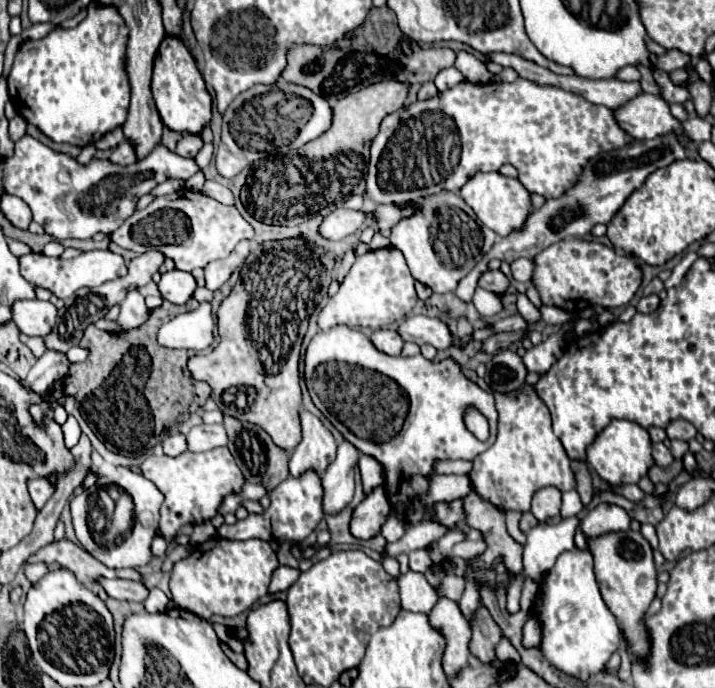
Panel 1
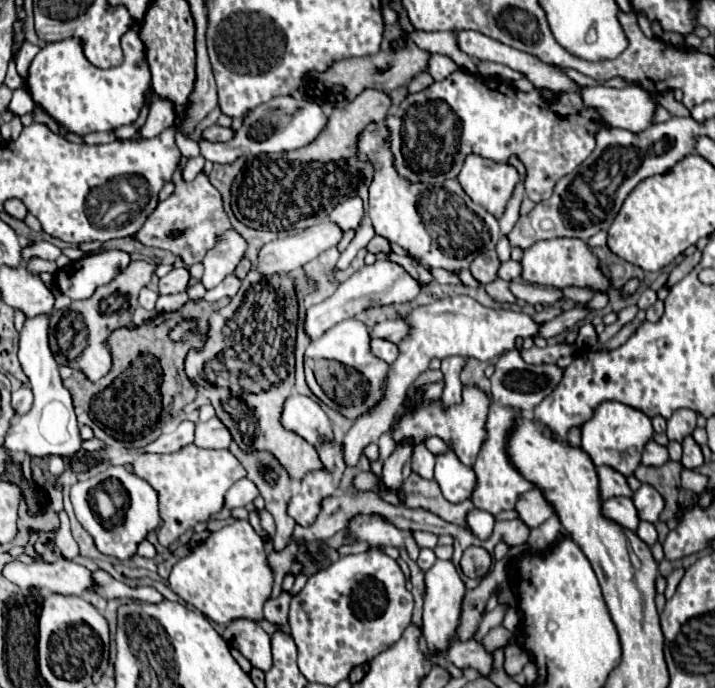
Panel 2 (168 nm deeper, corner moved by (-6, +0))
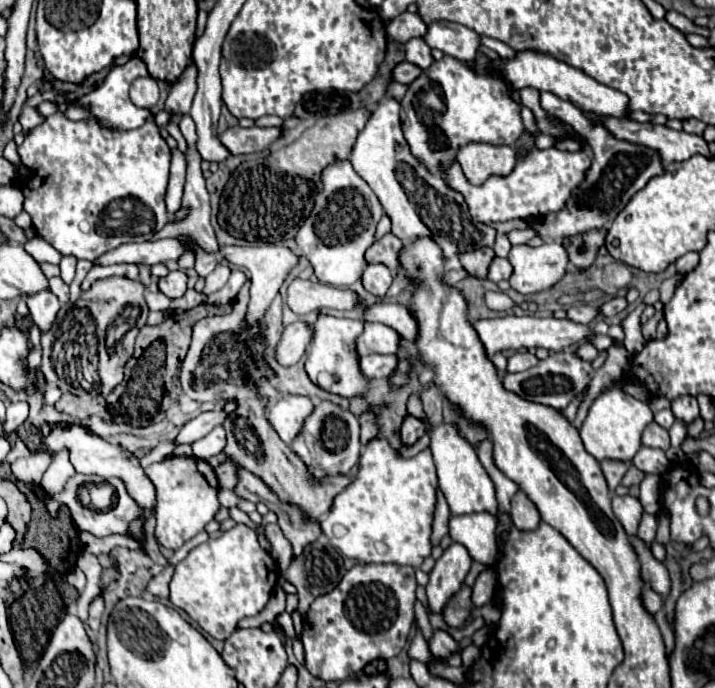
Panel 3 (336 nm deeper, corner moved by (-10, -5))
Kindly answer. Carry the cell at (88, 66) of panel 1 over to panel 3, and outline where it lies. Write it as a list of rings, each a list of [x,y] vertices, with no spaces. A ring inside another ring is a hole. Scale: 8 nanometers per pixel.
[[[130,58],[128,64],[120,66],[120,68],[114,68],[104,84],[100,88],[96,88],[94,92],[86,94],[78,104],[90,104],[92,106],[92,116],[96,116],[104,126],[108,128],[118,128],[118,130],[134,130],[134,128],[140,128],[148,118],[150,118],[150,110],[146,108],[136,108],[128,96],[128,90],[130,90],[130,84],[132,80],[140,78],[140,76],[148,76],[146,72],[146,64],[140,60],[140,58]]]

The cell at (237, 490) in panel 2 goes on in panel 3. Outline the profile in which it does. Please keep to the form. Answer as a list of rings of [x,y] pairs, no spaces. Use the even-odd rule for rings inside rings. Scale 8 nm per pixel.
[[[218,490],[218,502],[226,508],[232,508],[232,506],[238,506],[240,498],[232,490]]]

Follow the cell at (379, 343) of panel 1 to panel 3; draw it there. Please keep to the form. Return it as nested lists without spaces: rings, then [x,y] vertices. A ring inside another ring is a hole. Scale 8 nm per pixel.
[[[368,354],[360,358],[360,368],[366,378],[386,378],[396,366],[396,356]]]

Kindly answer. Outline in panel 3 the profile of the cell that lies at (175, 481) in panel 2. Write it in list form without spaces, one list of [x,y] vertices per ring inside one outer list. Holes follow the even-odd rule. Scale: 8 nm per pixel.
[[[168,458],[160,464],[144,468],[146,476],[156,486],[156,538],[162,546],[178,550],[184,542],[192,540],[218,512],[218,480],[210,464],[198,458]]]

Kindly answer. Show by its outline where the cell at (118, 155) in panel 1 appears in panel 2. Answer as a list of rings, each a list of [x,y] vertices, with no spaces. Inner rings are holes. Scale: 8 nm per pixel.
[[[154,99],[146,117],[146,123],[138,131],[140,139],[154,139],[154,135],[160,135],[166,127],[174,125],[174,111],[172,103],[164,99]]]

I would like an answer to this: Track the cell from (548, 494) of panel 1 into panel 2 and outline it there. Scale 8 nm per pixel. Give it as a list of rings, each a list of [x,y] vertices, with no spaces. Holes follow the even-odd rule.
[[[532,489],[524,495],[520,495],[518,503],[516,503],[516,511],[520,513],[520,519],[528,527],[538,527],[554,515],[552,503],[542,495],[540,489]]]

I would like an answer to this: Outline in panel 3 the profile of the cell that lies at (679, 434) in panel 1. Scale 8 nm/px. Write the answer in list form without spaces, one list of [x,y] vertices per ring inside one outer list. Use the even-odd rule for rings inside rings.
[[[678,396],[678,400],[672,400],[672,412],[678,420],[690,424],[694,418],[698,418],[698,402],[694,396]]]

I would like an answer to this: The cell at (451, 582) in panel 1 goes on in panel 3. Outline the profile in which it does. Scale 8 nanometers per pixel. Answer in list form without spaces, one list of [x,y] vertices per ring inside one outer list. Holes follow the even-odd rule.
[[[462,586],[462,590],[458,590],[450,600],[448,604],[444,606],[442,610],[442,618],[448,626],[452,628],[462,628],[464,626],[464,620],[468,618],[470,610],[472,610],[472,600],[470,600],[470,586]]]

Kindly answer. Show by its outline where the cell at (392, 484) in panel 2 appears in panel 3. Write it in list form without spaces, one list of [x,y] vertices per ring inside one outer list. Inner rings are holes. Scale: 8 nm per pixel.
[[[408,414],[408,416],[404,418],[404,422],[402,422],[400,432],[402,432],[402,442],[404,442],[404,444],[414,444],[420,436],[426,434],[426,422]]]

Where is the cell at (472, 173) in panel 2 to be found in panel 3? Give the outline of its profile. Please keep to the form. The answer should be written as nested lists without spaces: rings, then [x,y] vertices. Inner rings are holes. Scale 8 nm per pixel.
[[[464,144],[458,148],[456,160],[472,184],[482,184],[492,174],[510,174],[516,164],[516,152],[510,146]]]

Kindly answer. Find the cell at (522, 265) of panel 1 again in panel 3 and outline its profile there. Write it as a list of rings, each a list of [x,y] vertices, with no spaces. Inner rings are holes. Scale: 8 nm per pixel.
[[[494,258],[490,268],[488,268],[488,280],[492,282],[500,282],[500,280],[508,280],[512,274],[512,266],[506,258]]]

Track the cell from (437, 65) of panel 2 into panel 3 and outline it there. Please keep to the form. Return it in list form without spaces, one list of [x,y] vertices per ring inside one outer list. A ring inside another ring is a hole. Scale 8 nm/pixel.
[[[414,38],[414,40],[408,40],[404,44],[406,48],[406,62],[412,62],[416,66],[420,66],[422,70],[426,70],[434,60],[430,56],[430,48],[428,44],[422,40],[422,38]]]

